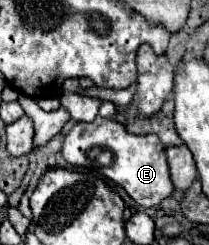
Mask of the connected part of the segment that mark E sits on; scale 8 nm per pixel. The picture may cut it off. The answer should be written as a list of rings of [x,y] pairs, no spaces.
[[[98,115],[92,123],[82,123],[82,121],[76,123],[64,139],[62,155],[70,165],[90,167],[92,159],[96,161],[96,153],[106,151],[106,149],[112,151],[114,163],[110,167],[106,167],[106,169],[110,169],[110,173],[104,173],[104,175],[108,175],[108,179],[112,179],[116,185],[126,189],[126,193],[138,205],[154,207],[160,201],[164,201],[166,197],[174,195],[174,185],[172,185],[172,177],[170,177],[166,151],[164,151],[164,145],[160,143],[158,135],[132,135],[116,119],[104,119]]]

